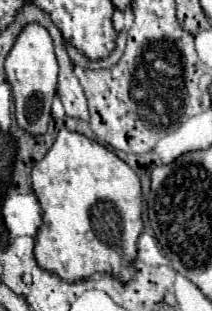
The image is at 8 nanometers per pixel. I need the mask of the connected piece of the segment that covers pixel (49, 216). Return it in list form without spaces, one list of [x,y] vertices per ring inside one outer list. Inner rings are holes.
[[[60,130],[54,146],[46,152],[46,156],[34,164],[32,168],[32,188],[34,188],[34,194],[38,196],[38,202],[42,206],[42,226],[38,230],[38,236],[36,236],[36,248],[34,248],[34,254],[36,254],[36,260],[42,268],[50,270],[50,272],[56,272],[62,280],[66,282],[76,282],[76,280],[82,280],[82,278],[92,278],[94,274],[114,274],[116,278],[120,278],[122,282],[128,282],[132,276],[134,276],[134,260],[136,260],[136,240],[142,232],[142,186],[140,186],[140,178],[136,176],[136,172],[124,162],[120,160],[112,150],[104,148],[102,144],[98,144],[96,140],[90,140],[78,132],[70,132],[70,130]]]

